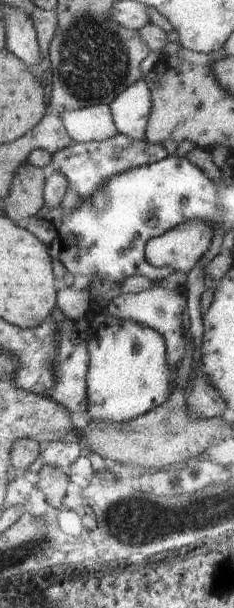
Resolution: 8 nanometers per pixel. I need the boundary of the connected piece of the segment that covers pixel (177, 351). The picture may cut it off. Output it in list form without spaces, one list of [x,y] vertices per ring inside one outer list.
[[[153,287],[142,292],[128,293],[117,295],[105,308],[106,312],[117,319],[126,319],[127,321],[135,321],[139,325],[145,325],[149,329],[154,329],[157,333],[163,335],[165,345],[167,345],[167,361],[171,367],[171,375],[175,381],[178,365],[183,359],[183,355],[187,357],[187,343],[189,342],[189,309],[187,309],[187,294],[183,287],[175,290],[163,287]]]

